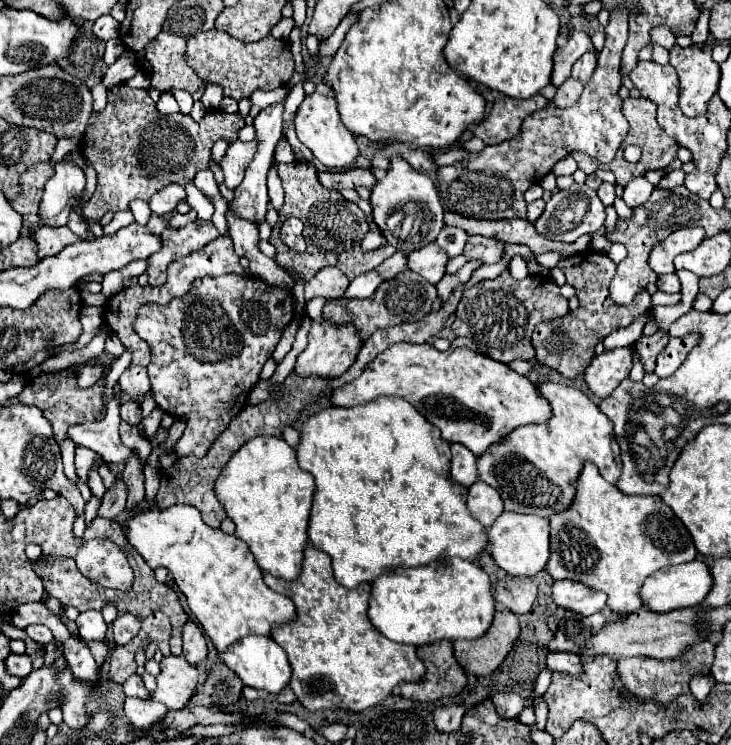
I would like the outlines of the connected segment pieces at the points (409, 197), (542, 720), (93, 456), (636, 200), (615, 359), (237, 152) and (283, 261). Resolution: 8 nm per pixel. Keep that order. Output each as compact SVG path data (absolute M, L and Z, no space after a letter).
M395 157L395 161L391 163L391 167L389 167L385 179L381 179L381 181L375 185L375 189L371 189L371 199L369 199L369 201L371 201L371 207L373 207L373 219L375 219L375 223L381 227L383 235L387 237L387 241L389 241L389 229L387 229L387 223L385 223L387 217L389 217L391 213L395 213L395 211L401 211L403 205L407 205L407 203L411 203L411 201L415 201L415 203L425 203L427 209L429 209L429 213L431 213L431 225L433 225L433 227L431 227L431 233L425 236L425 243L435 241L441 231L441 227L445 225L445 223L443 223L443 207L441 207L441 203L439 203L439 195L437 195L437 189L435 189L435 185L433 185L433 181L431 181L427 175L415 171L407 161L403 161L403 159L399 159L399 157Z
M535 697L533 699L533 709L535 709L535 715L537 715L537 727L539 729L545 729L545 723L547 723L547 703L543 697Z
M77 447L75 451L75 469L77 469L77 475L83 483L89 481L89 471L93 465L103 465L103 457L87 447Z
M635 177L633 181L629 181L629 183L625 185L623 201L625 201L631 209L635 209L635 207L643 205L643 203L651 197L653 189L655 189L655 187L653 187L645 177Z
M619 347L613 351L603 351L593 357L589 369L585 371L585 381L597 397L609 397L613 389L629 375L633 367L631 347Z
M235 141L233 145L229 145L225 157L221 159L221 169L225 175L227 189L235 189L243 181L245 171L253 161L253 155L257 153L257 145L259 145L257 141L251 141L251 143Z
M293 161L293 163L279 163L277 165L277 173L283 181L283 189L285 189L285 205L279 211L281 221L285 221L287 217L299 217L305 223L305 241L307 241L307 251L297 253L293 249L289 249L281 237L279 231L281 227L273 227L273 235L271 235L271 243L277 249L277 263L283 269L295 269L299 271L305 281L313 279L317 275L319 269L331 265L331 267L339 267L349 279L359 277L361 273L367 271L369 267L369 255L365 255L361 251L361 241L367 233L367 221L363 211L347 201L339 191L331 191L319 185L317 175L315 175L315 165L313 163L303 163L303 161Z

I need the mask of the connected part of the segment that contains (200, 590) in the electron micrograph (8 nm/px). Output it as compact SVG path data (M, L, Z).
M173 505L165 511L151 507L149 511L139 513L127 523L127 539L151 569L163 565L173 573L175 583L187 597L191 613L197 617L205 635L213 641L219 653L223 653L225 649L229 649L229 645L241 641L247 635L271 637L273 627L291 623L295 619L295 603L287 595L275 593L265 585L263 571L255 565L255 559L245 541L237 539L235 535L227 535L221 529L205 525L201 513L197 513L197 509L193 509L191 505Z

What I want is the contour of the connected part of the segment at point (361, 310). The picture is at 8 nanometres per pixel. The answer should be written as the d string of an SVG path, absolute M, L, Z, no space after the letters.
M405 271L405 273L399 273L397 277L393 277L393 281L385 281L385 285L381 285L381 289L377 289L377 293L369 299L327 301L323 307L323 317L333 325L349 325L349 323L355 325L359 331L359 337L363 341L367 341L377 329L423 319L431 311L431 305L435 299L437 299L437 289L433 285L429 285L429 281L425 281L421 275L417 275L413 271Z

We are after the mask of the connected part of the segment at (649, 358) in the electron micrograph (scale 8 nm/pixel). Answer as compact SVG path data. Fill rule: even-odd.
M657 331L655 335L651 337L641 337L637 343L635 343L635 351L639 355L639 361L643 363L645 367L645 373L653 373L655 371L655 361L657 361L657 355L665 349L665 345L669 343L669 335Z

